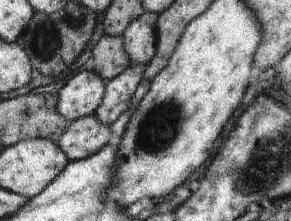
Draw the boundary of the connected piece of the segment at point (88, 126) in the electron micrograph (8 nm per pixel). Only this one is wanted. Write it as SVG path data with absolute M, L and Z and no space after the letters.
M90 115L69 123L57 144L69 161L85 160L101 151L110 136L109 126Z

